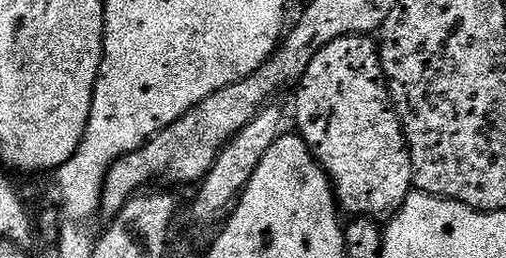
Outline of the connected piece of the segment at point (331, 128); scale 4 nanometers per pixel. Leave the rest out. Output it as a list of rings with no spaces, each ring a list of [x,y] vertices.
[[[348,35],[346,38],[332,40],[308,65],[296,91],[298,95],[294,98],[294,118],[298,121],[297,133],[306,141],[306,147],[330,178],[337,205],[345,213],[347,210],[350,216],[365,216],[370,220],[385,219],[397,212],[412,193],[414,169],[402,124],[392,109],[390,91],[382,73],[382,59],[375,39]]]

